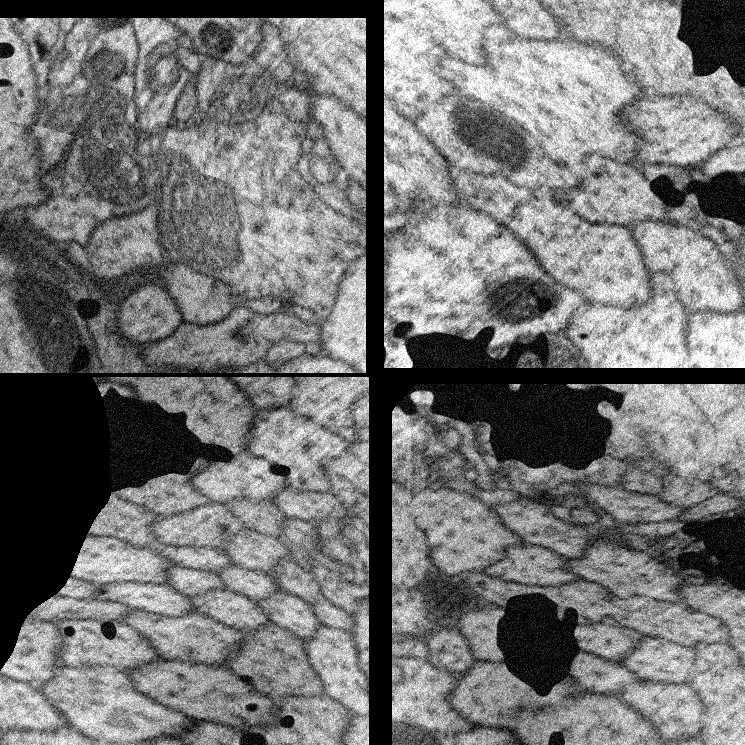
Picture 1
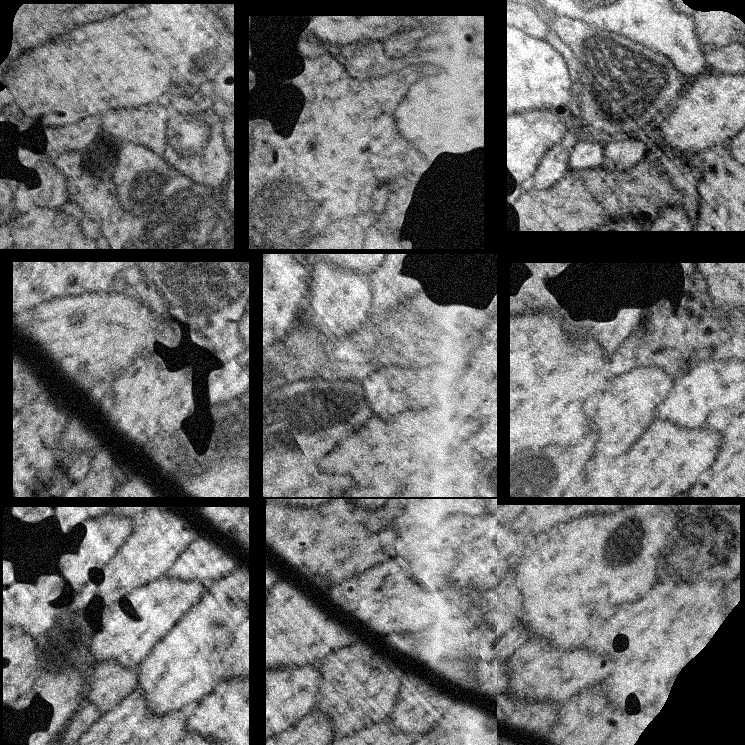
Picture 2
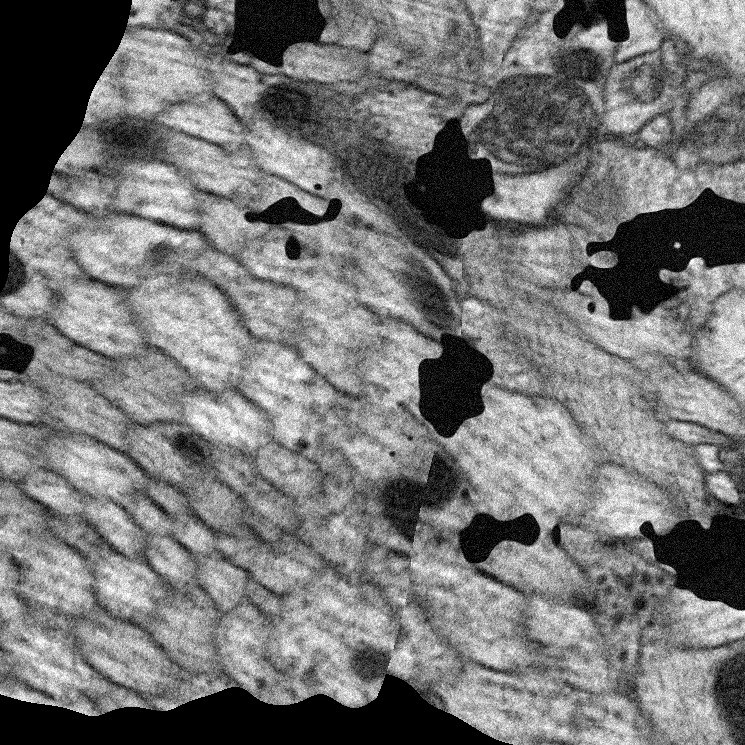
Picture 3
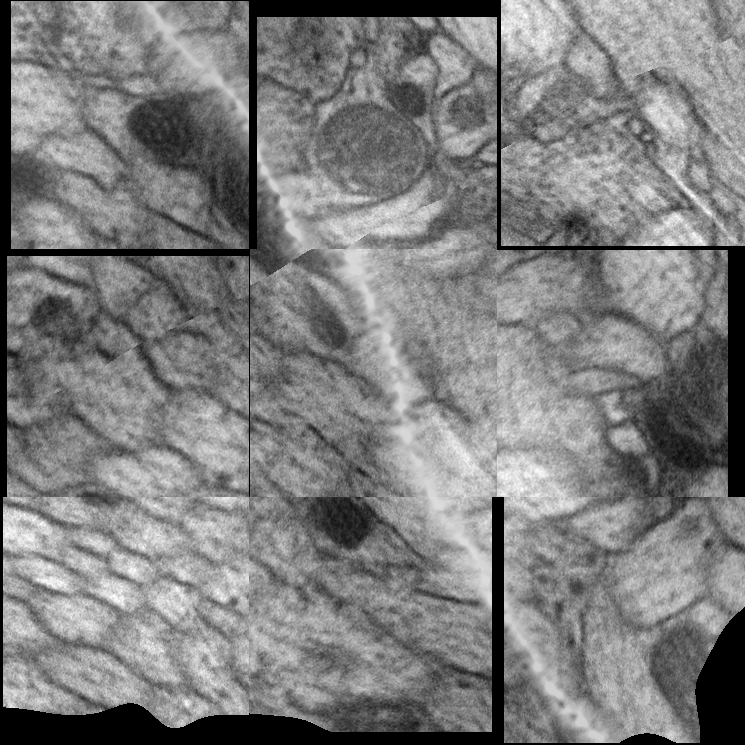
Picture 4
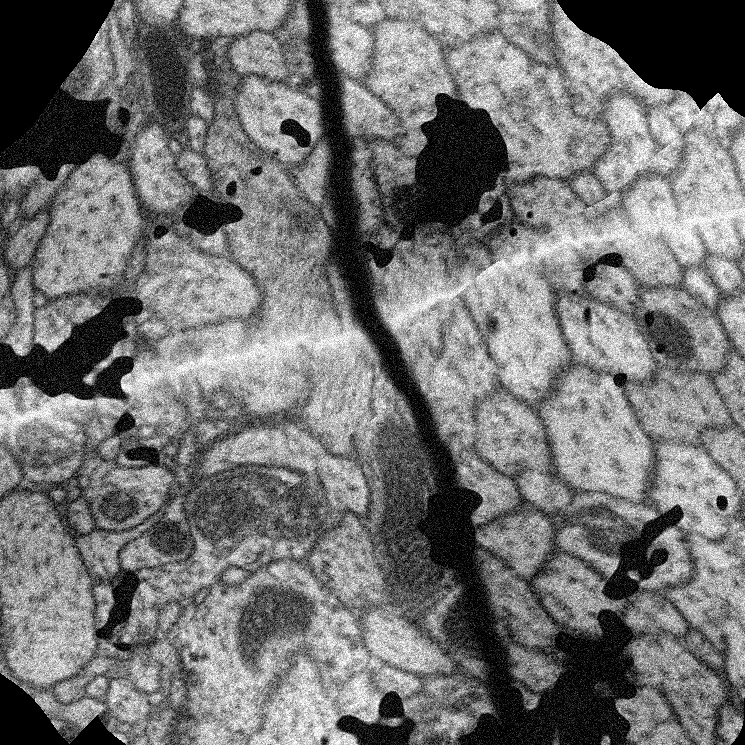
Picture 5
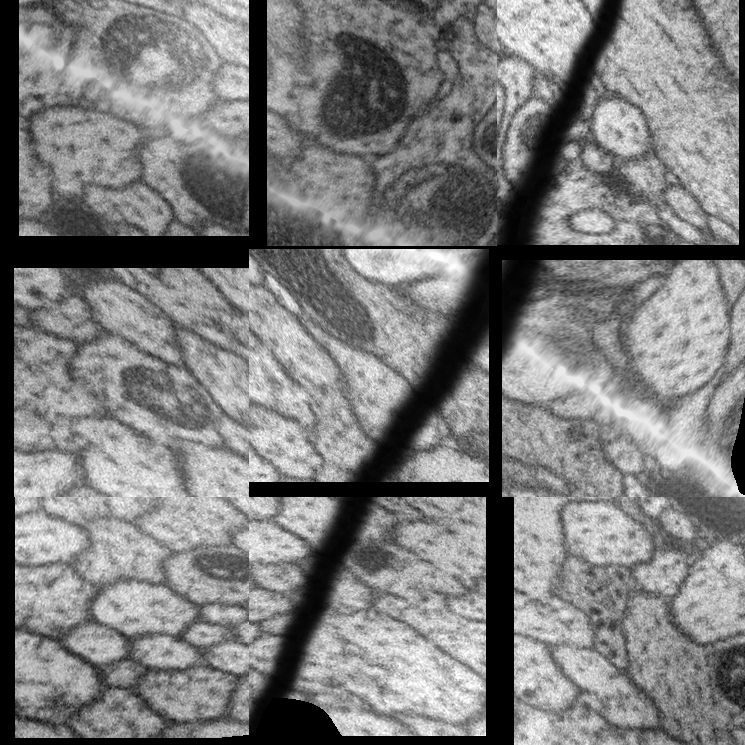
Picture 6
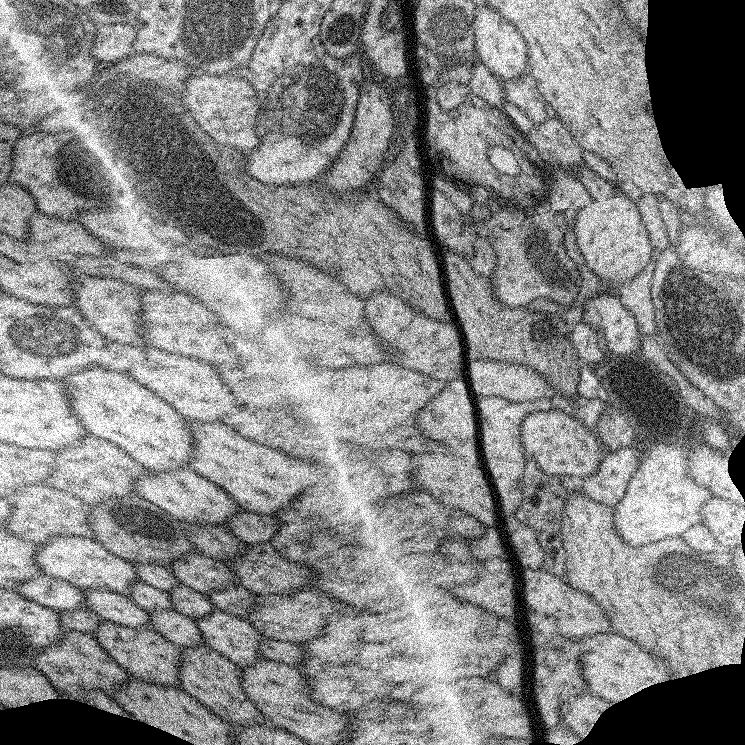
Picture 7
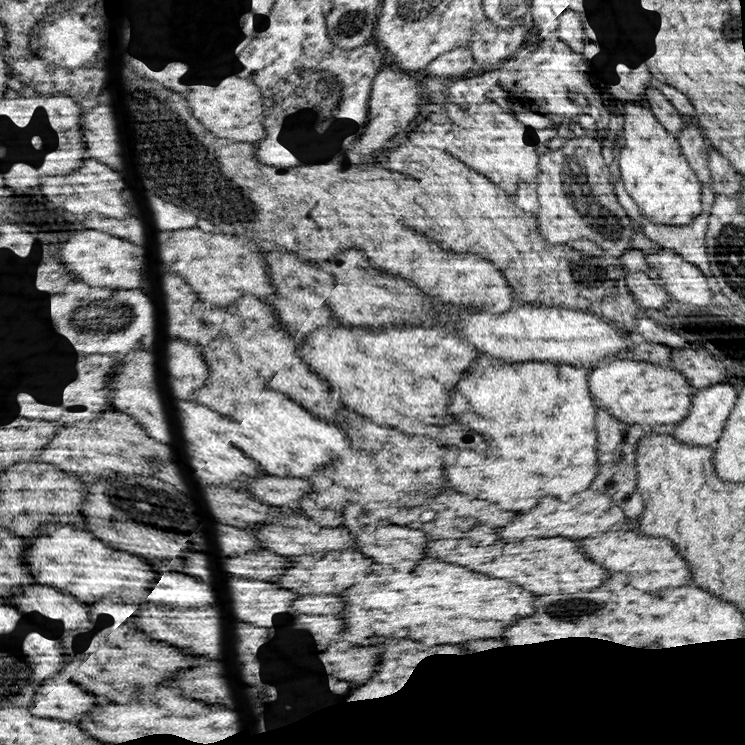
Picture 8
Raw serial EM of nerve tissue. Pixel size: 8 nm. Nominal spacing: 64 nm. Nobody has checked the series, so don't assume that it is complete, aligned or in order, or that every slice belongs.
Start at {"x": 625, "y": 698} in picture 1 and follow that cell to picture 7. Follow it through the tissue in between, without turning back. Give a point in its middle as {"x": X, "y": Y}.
{"x": 191, "y": 386}

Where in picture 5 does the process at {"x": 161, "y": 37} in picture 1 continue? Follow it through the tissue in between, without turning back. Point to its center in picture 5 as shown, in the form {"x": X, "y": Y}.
{"x": 98, "y": 548}

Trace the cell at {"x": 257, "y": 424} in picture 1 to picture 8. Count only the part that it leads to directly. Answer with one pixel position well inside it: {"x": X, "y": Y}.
{"x": 282, "y": 439}

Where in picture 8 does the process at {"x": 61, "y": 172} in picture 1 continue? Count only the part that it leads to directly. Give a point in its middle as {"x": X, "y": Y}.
{"x": 317, "y": 91}

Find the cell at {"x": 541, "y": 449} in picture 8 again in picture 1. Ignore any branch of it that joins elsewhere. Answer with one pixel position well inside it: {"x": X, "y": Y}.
{"x": 560, "y": 95}

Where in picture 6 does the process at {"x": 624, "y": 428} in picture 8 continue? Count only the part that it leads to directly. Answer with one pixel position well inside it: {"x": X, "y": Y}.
{"x": 598, "y": 591}

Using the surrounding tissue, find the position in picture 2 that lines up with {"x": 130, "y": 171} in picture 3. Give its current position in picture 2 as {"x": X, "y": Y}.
{"x": 113, "y": 633}

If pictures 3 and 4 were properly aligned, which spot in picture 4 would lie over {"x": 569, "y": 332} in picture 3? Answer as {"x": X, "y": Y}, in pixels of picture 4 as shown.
{"x": 462, "y": 318}

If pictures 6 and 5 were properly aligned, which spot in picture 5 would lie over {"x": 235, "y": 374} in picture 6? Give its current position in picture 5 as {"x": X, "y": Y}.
{"x": 492, "y": 529}

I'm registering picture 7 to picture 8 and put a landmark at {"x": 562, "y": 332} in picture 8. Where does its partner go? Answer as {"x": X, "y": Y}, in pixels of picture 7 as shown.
{"x": 511, "y": 379}

